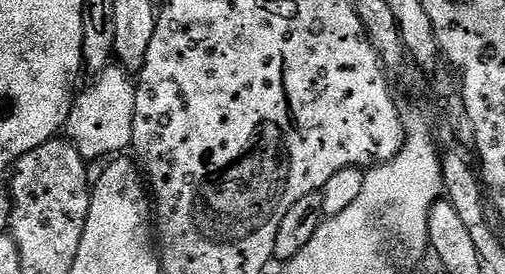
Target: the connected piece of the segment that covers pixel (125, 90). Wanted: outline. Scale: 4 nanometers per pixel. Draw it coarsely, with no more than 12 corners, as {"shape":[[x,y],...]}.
{"shape":[[110,64],[74,97],[63,134],[82,158],[132,147],[137,88]]}

